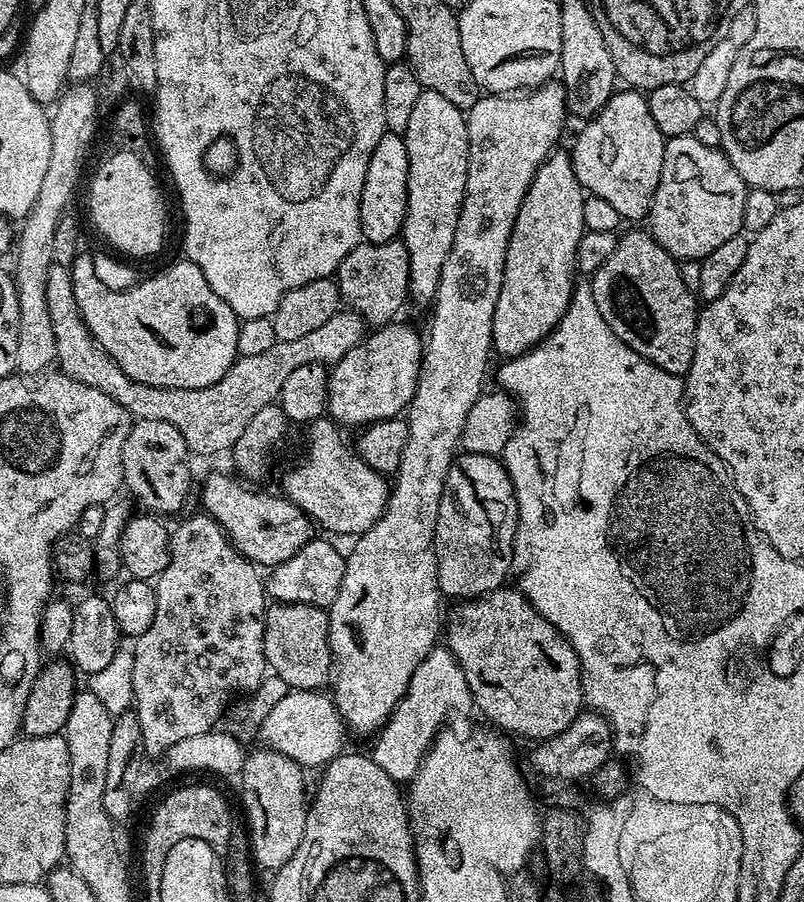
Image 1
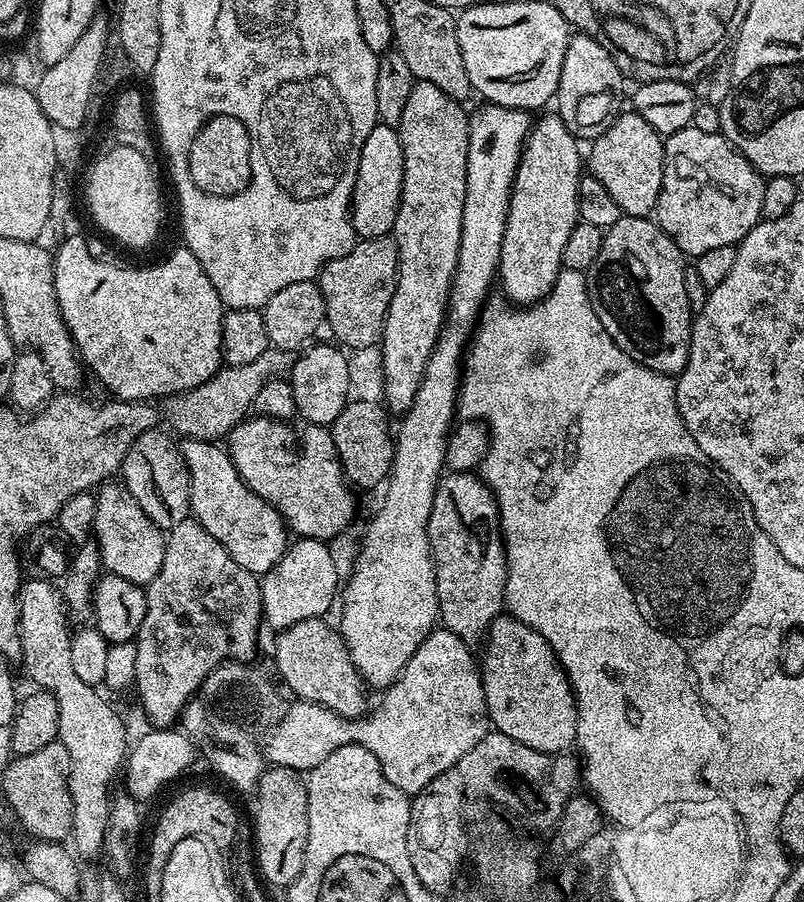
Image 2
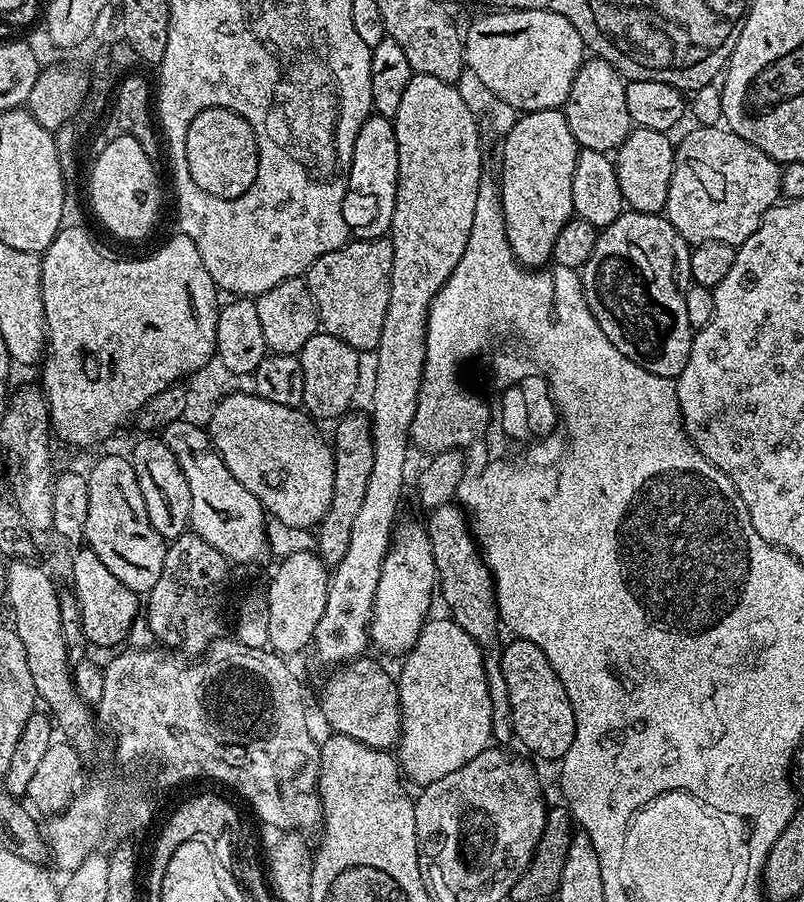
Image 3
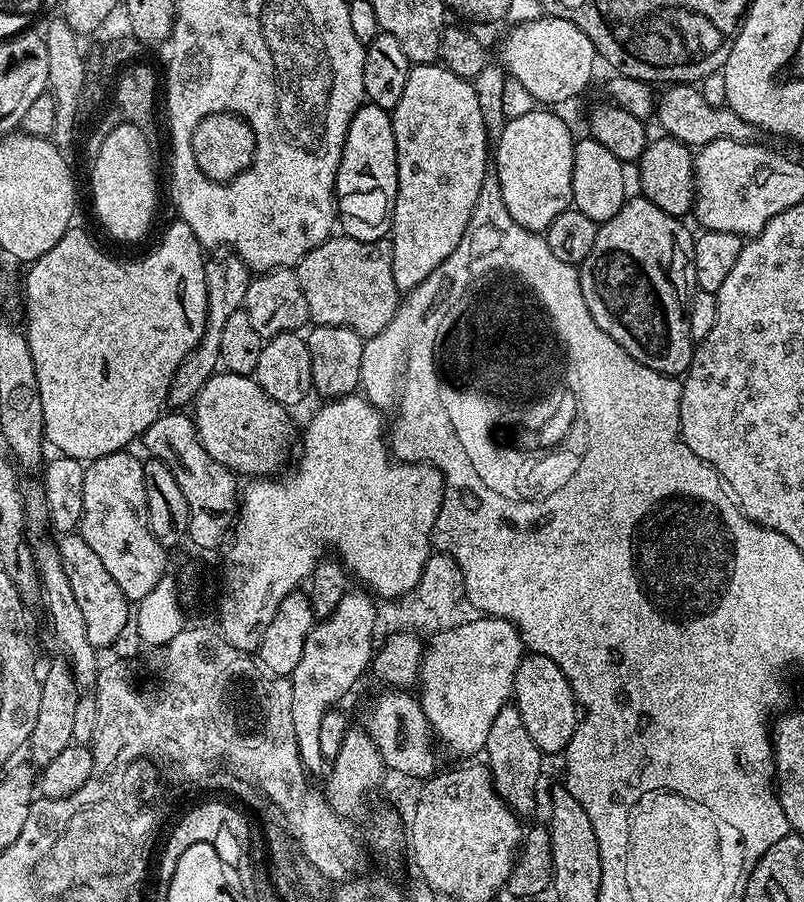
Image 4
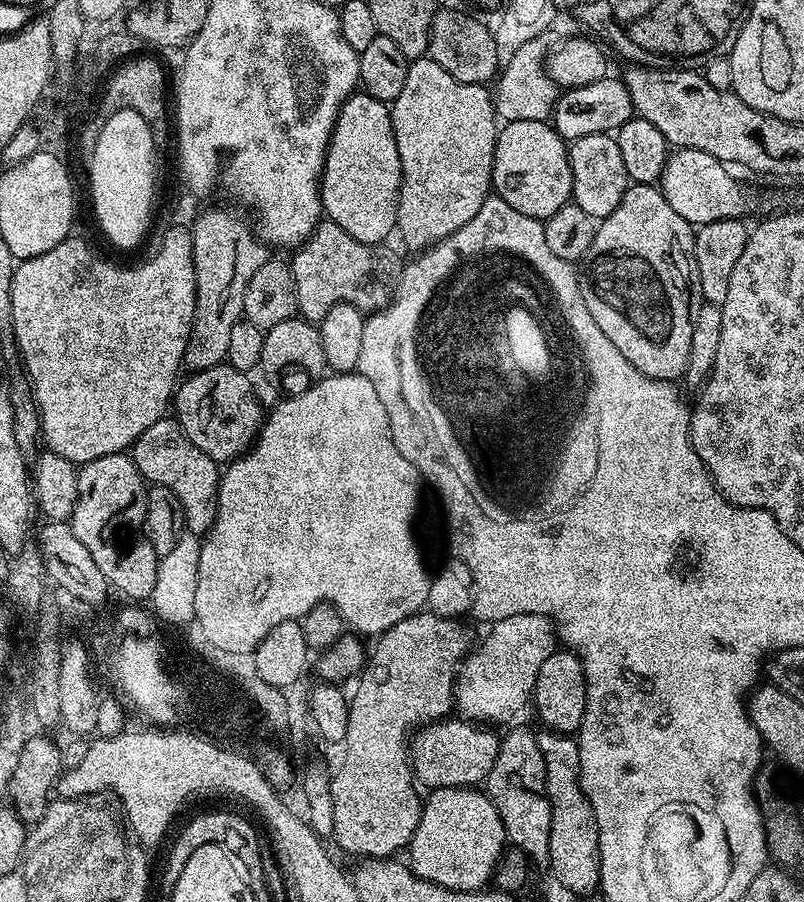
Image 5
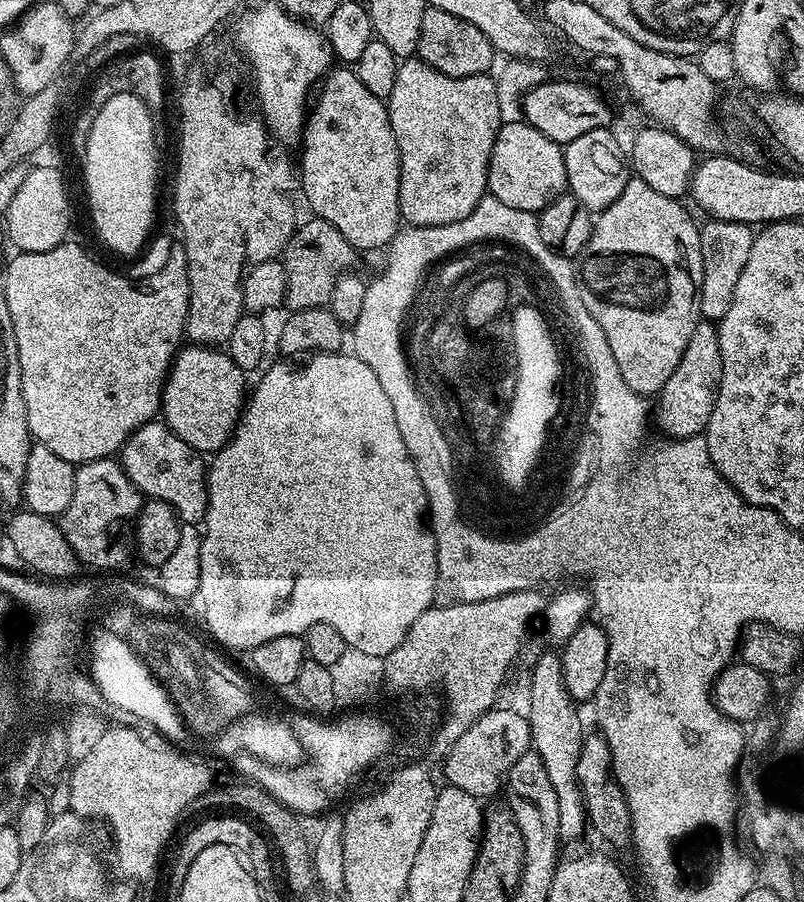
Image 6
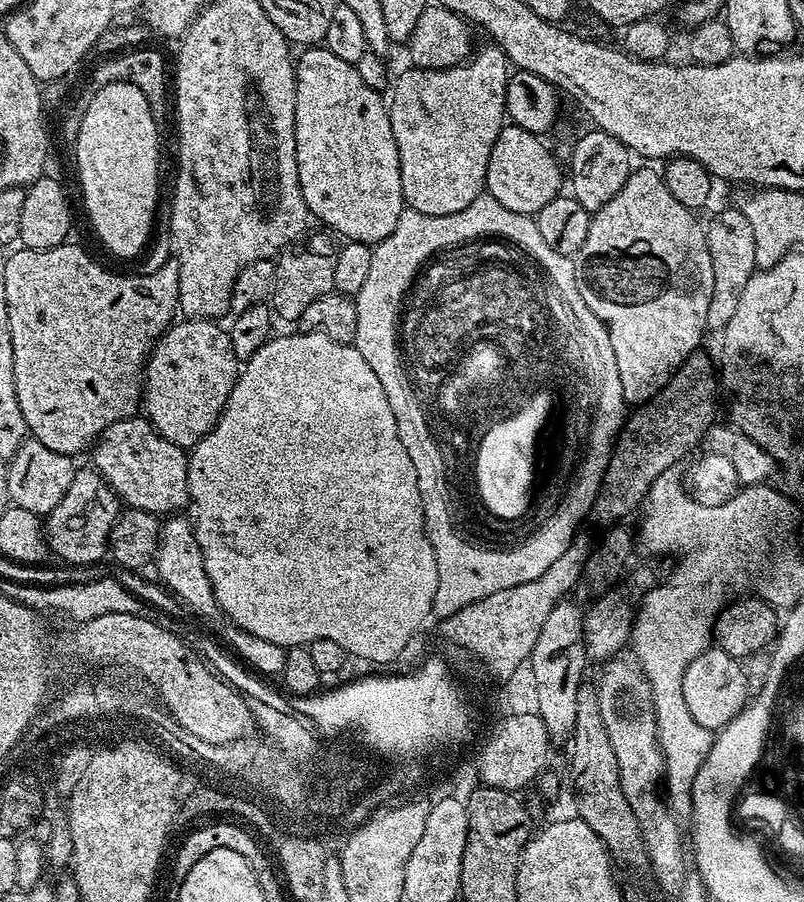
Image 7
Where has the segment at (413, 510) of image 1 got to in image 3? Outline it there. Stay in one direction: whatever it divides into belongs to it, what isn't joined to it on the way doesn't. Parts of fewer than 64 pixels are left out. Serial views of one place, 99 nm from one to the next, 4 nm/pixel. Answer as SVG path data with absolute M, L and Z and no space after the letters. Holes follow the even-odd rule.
M416 524L410 525L409 528L402 528L393 539L380 567L378 590L372 607L370 640L375 647L377 644L384 652L406 654L420 637L420 632L429 619L432 592L434 596L438 581L434 550L428 541L427 531Z

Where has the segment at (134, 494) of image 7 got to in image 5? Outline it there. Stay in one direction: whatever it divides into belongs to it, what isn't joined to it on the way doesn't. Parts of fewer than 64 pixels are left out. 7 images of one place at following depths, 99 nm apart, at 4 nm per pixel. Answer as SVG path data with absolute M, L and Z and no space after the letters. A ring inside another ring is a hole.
M175 418L154 422L150 430L136 439L130 455L149 485L161 484L166 486L166 490L174 490L178 502L182 502L185 529L203 537L212 528L216 517L222 475L217 461L211 460L205 452L198 450L198 446L194 446L194 442L190 442L190 438L186 438L179 420Z

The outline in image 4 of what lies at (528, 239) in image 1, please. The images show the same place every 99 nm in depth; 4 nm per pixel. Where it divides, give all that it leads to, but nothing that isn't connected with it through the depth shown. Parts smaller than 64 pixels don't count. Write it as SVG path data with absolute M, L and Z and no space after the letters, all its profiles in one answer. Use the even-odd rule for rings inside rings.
M540 110L544 112L524 112L521 116L516 116L507 121L500 136L494 140L494 175L498 178L498 182L502 186L502 202L506 202L506 210L510 210L510 218L514 218L514 222L518 222L518 226L522 226L531 232L545 233L550 226L550 222L554 222L554 218L558 218L558 214L562 214L562 210L566 210L572 204L572 171L574 170L574 135L568 129L568 124L560 116L555 116L555 111Z

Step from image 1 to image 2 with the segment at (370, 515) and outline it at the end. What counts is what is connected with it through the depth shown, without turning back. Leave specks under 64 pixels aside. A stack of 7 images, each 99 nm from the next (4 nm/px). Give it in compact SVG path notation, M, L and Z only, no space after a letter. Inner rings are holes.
M257 415L245 418L227 437L226 451L246 486L274 506L297 537L332 542L356 516L353 489L344 479L331 431L324 426L308 426L303 429L300 441L296 441L292 426L283 420Z

